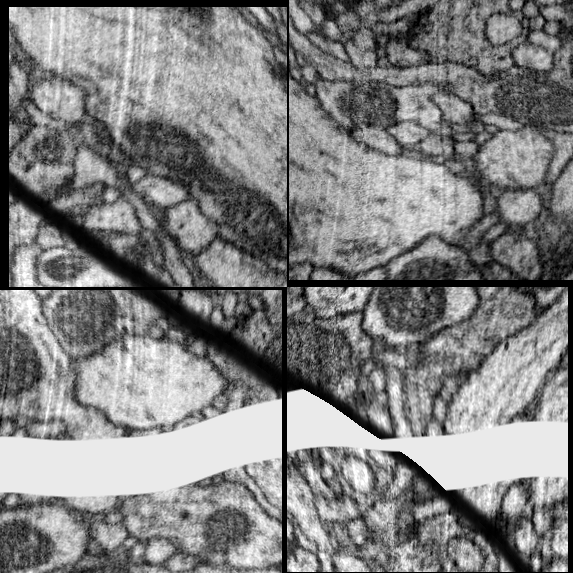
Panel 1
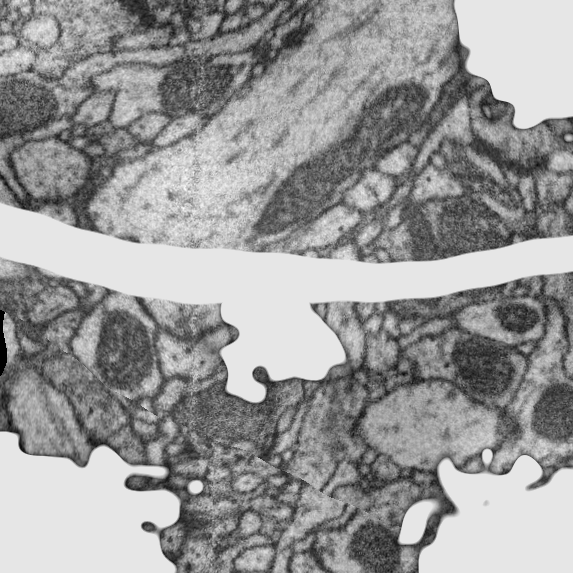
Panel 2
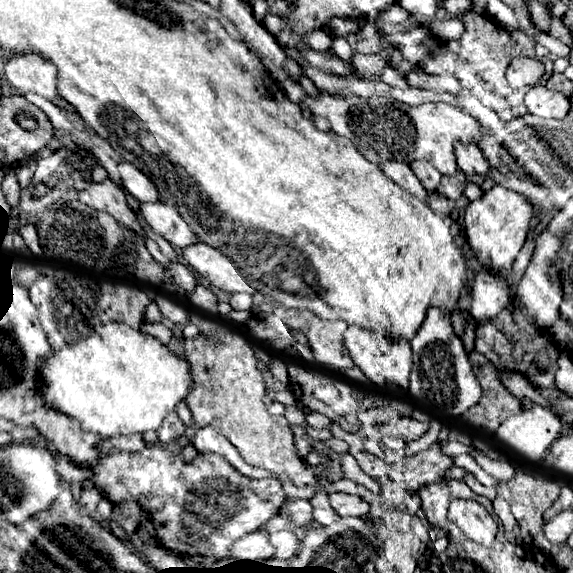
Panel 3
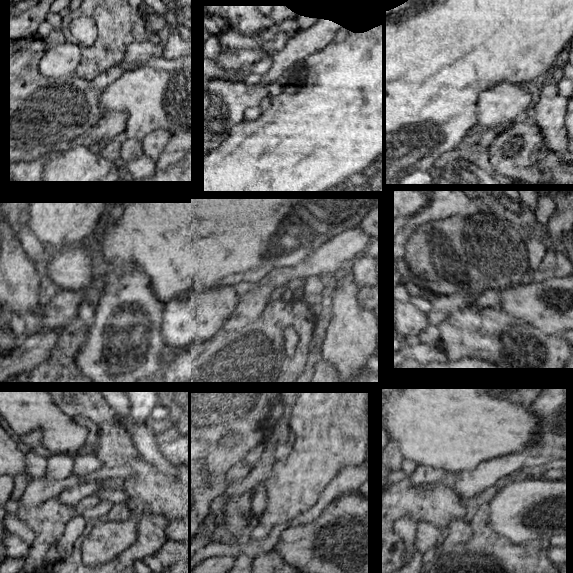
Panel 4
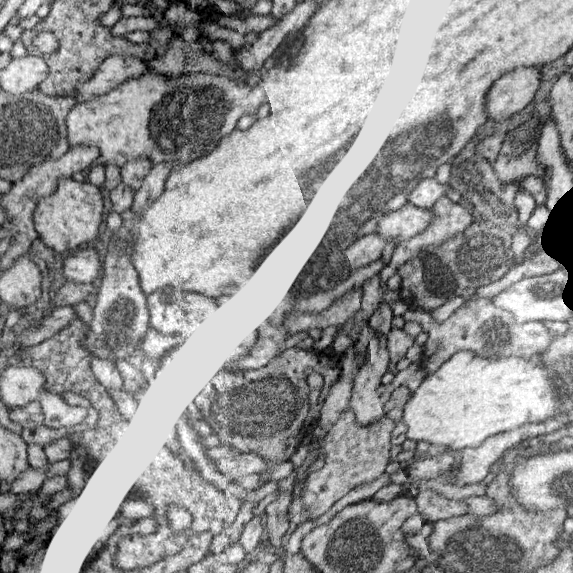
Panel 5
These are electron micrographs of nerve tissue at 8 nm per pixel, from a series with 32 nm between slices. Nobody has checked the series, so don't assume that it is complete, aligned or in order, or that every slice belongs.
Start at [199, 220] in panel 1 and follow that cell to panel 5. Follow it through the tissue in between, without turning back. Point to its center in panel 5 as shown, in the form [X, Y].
[398, 227]

